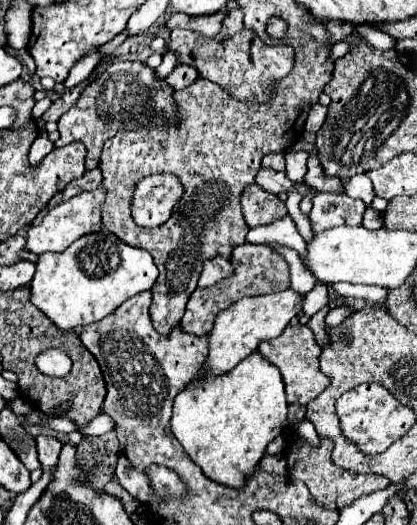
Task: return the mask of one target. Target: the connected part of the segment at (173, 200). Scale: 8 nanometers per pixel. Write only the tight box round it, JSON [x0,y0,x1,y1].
[132,173,182,227]

